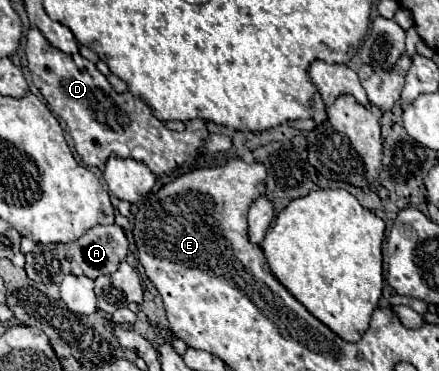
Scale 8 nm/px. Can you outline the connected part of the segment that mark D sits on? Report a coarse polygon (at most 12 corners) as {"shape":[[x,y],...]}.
{"shape":[[36,28],[32,82],[86,166],[154,174],[196,158],[204,120],[172,132],[86,58]]}

